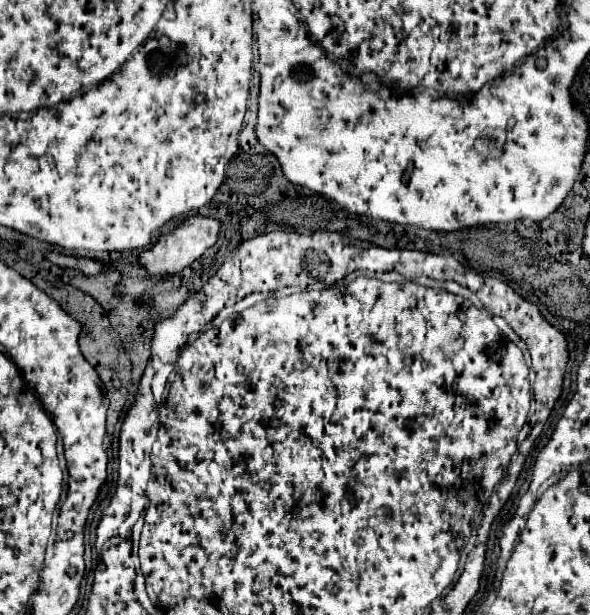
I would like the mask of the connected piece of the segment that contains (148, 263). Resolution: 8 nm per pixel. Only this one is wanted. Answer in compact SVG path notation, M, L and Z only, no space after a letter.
M197 215L197 217L187 219L179 229L175 229L167 235L161 235L153 247L149 247L141 253L139 261L149 271L151 277L165 277L169 273L179 273L187 265L191 265L195 259L199 259L203 255L203 251L217 241L217 237L219 237L219 221Z

